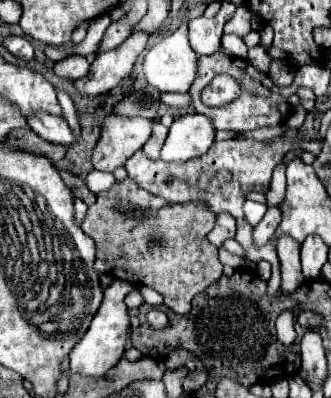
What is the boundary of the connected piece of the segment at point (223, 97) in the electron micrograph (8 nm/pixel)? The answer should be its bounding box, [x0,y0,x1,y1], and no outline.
[201,75,245,107]

